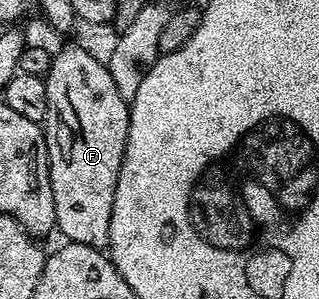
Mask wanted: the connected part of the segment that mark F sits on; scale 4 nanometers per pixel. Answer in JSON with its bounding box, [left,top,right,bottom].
[43,45,129,250]

